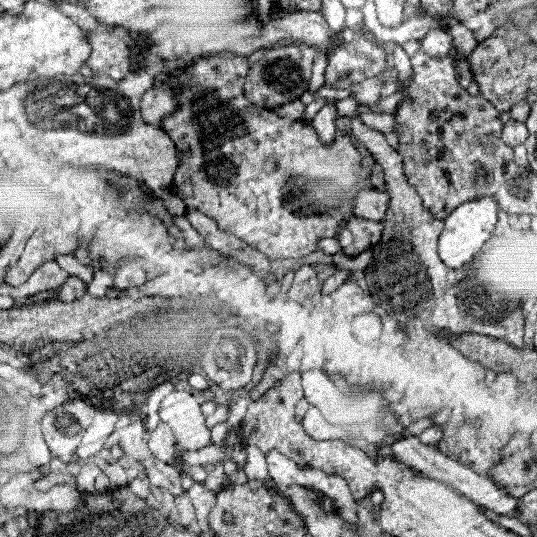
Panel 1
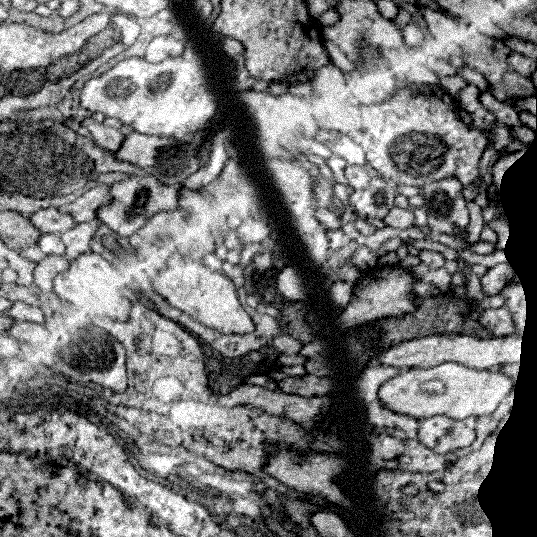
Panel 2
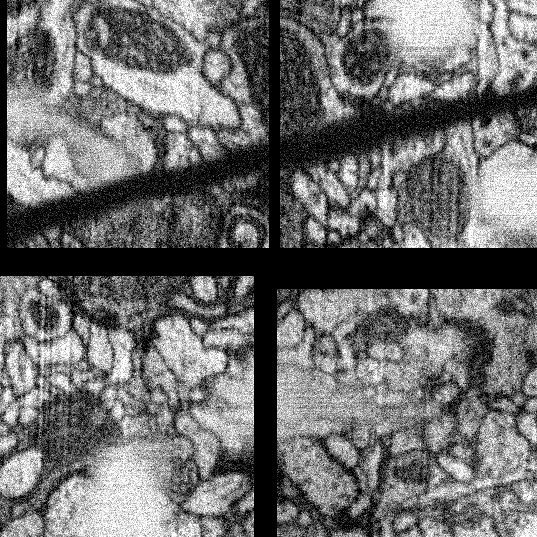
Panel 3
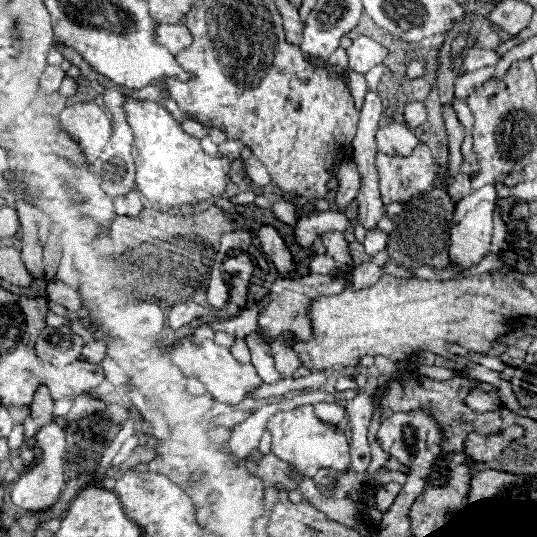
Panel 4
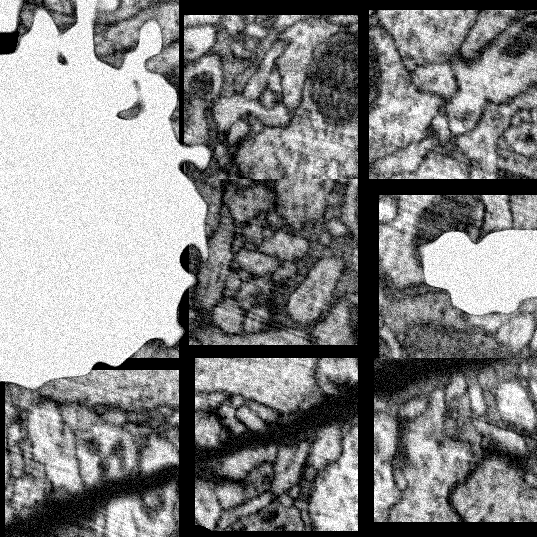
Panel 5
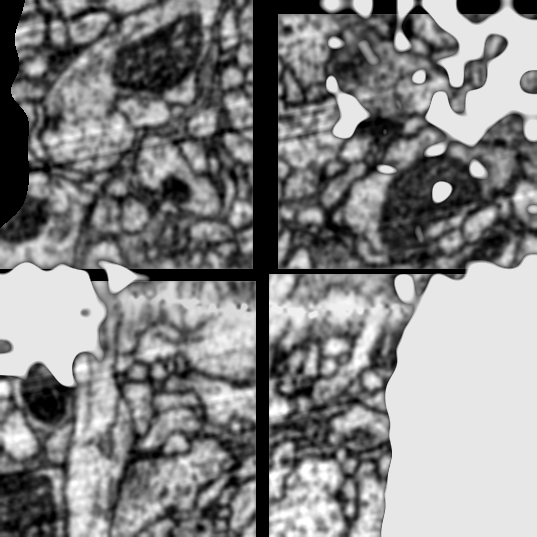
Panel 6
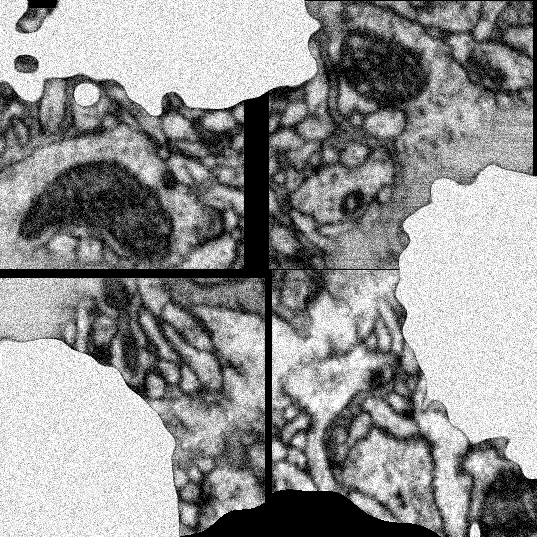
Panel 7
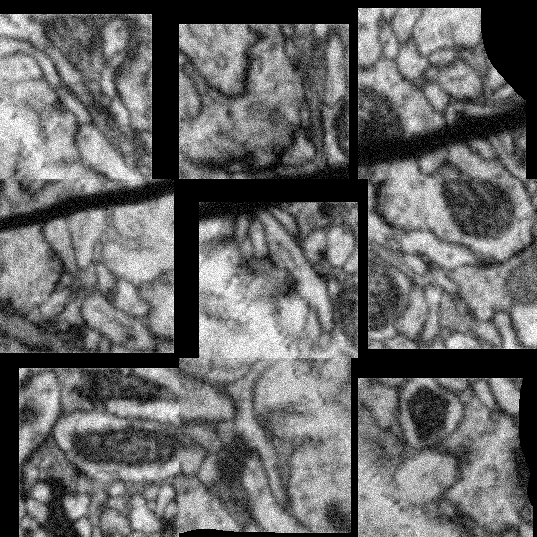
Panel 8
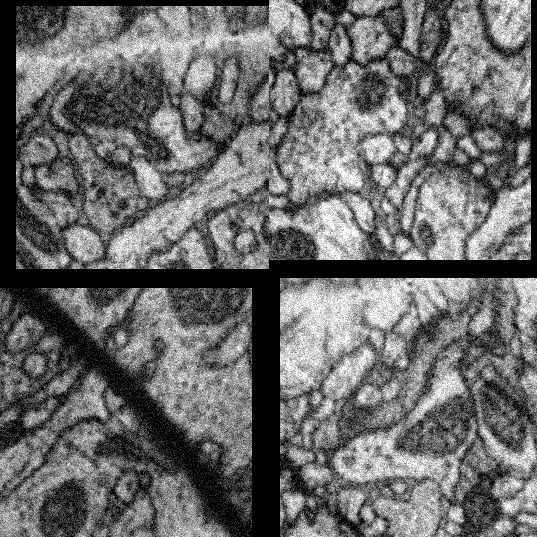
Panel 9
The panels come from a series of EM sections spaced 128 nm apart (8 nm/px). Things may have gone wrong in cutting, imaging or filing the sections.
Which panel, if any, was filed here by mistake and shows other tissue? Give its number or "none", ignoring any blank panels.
2

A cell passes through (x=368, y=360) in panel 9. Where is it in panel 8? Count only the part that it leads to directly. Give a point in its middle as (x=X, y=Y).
(x=123, y=332)

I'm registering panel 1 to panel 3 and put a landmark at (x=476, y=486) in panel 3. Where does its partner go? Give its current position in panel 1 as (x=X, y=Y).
(x=474, y=511)

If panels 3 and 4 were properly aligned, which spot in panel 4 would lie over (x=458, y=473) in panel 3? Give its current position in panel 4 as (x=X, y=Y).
(x=445, y=437)

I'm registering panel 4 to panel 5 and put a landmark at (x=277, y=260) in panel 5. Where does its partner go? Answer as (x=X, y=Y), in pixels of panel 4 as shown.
(x=316, y=227)

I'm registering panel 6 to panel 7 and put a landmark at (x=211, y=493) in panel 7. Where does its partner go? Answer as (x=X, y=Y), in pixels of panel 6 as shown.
(x=331, y=492)

